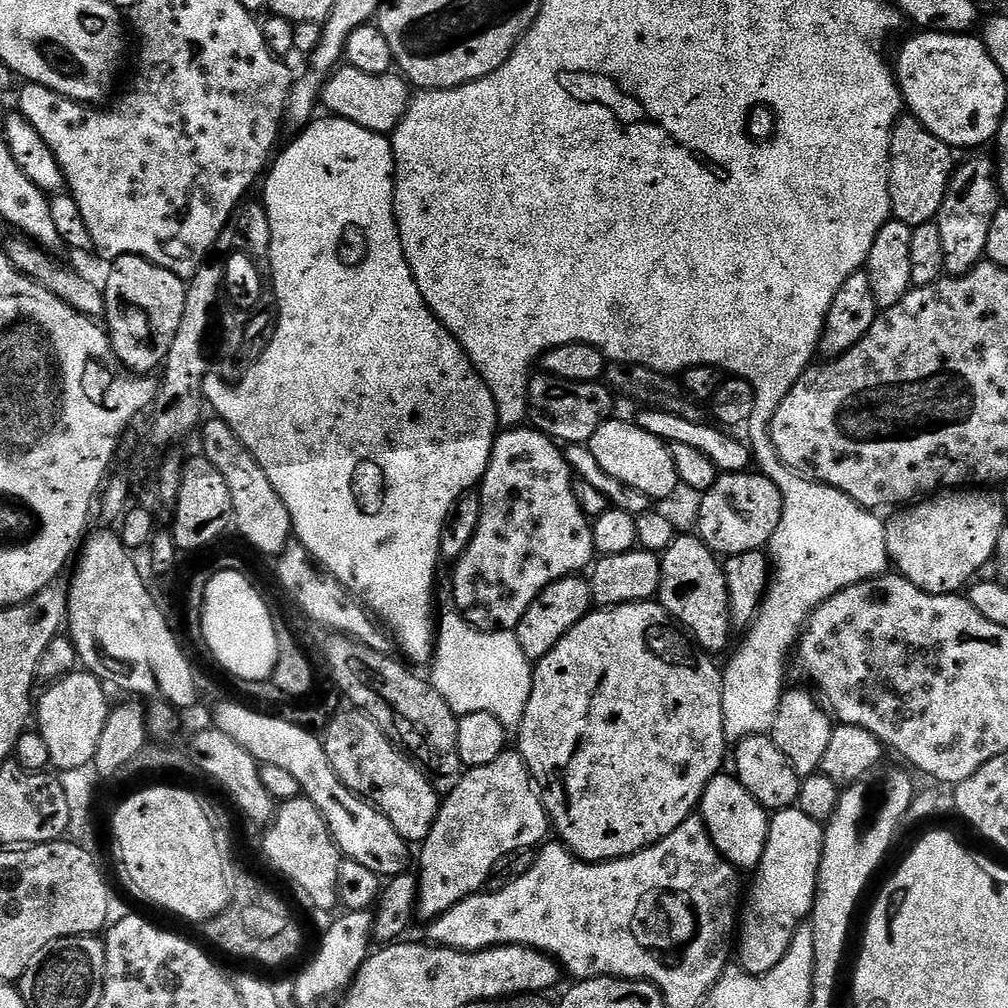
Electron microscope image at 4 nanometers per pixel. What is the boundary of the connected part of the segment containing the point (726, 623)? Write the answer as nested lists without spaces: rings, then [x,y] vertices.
[[[677,535],[671,546],[662,554],[658,603],[668,611],[669,616],[681,629],[690,633],[691,639],[703,651],[709,654],[724,651],[727,653],[728,639],[734,631],[732,611],[728,609],[728,583],[716,553],[704,545],[699,535],[691,535]]]

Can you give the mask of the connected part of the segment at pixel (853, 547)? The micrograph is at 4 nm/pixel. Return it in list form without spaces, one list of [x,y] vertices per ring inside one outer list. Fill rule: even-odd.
[[[771,446],[756,448],[754,462],[758,467],[759,475],[770,478],[774,486],[782,494],[782,522],[778,522],[778,530],[774,530],[772,540],[768,543],[770,553],[770,580],[767,592],[760,602],[760,610],[755,620],[747,629],[748,637],[740,644],[736,653],[731,653],[732,661],[723,665],[722,675],[722,718],[724,719],[724,734],[729,741],[739,742],[747,736],[763,736],[771,733],[774,726],[776,711],[780,699],[786,691],[784,684],[784,667],[788,664],[788,656],[793,655],[812,611],[822,602],[838,594],[843,588],[861,584],[873,576],[883,576],[889,571],[888,547],[884,533],[885,521],[879,520],[875,511],[861,508],[846,494],[828,484],[818,484],[809,480],[807,476],[788,468],[782,462],[778,450]]]

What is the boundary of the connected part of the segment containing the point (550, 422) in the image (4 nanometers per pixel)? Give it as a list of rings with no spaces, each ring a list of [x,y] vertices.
[[[547,374],[533,375],[528,382],[531,423],[564,446],[587,445],[594,430],[598,430],[598,426],[602,426],[613,415],[612,399],[612,389],[600,382],[570,382]]]

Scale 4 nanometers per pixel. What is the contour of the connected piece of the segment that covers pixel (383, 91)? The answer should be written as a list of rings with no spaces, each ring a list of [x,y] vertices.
[[[341,66],[324,81],[322,104],[323,107],[326,106],[332,111],[329,113],[333,117],[349,120],[371,132],[391,134],[395,132],[397,126],[402,122],[402,118],[408,112],[408,106],[412,102],[413,95],[413,89],[403,75],[387,72],[379,76],[378,74],[366,74],[362,70],[351,66]]]

